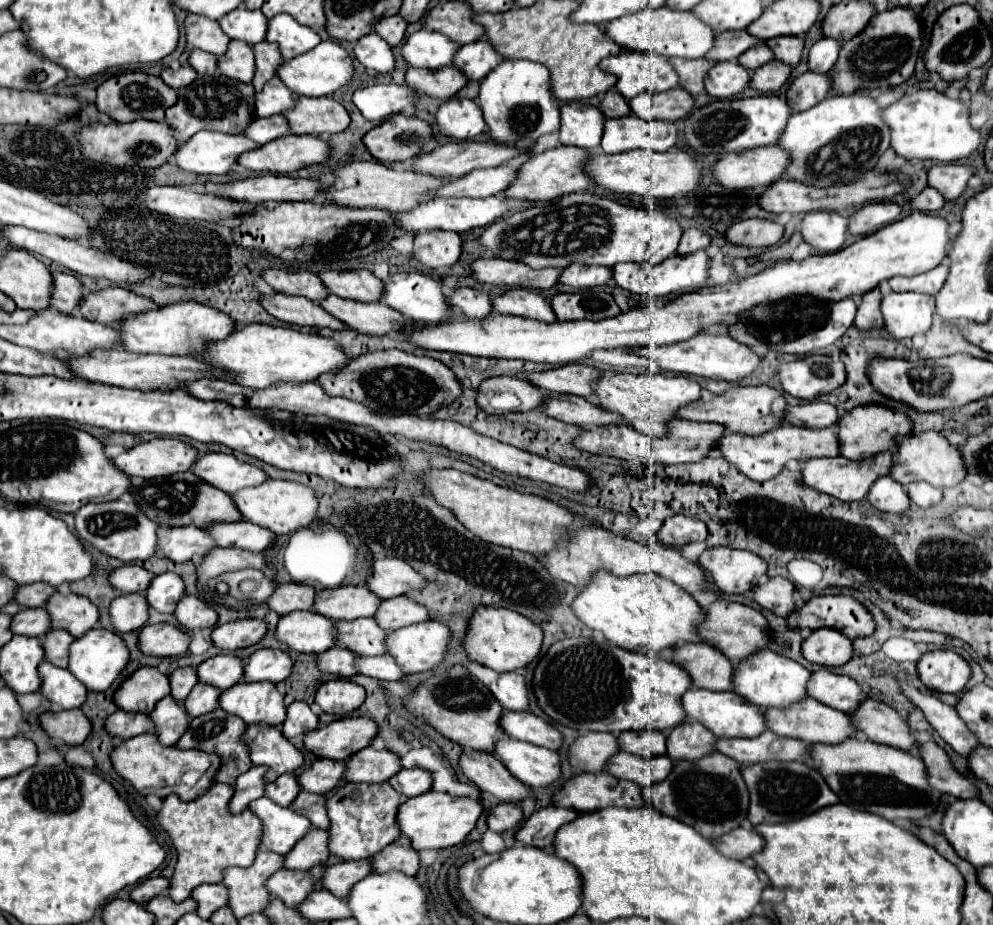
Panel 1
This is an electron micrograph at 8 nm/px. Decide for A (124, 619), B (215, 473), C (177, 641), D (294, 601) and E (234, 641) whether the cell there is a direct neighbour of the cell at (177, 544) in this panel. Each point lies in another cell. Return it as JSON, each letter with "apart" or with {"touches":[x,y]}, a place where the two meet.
{"A":"apart","B":"apart","C":"apart","D":"apart","E":"apart"}

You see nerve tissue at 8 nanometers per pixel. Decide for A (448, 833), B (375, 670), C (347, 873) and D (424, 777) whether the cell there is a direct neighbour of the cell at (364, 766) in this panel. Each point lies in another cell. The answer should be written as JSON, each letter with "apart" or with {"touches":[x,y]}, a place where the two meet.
{"A":"apart","B":"apart","C":"apart","D":{"touches":[394,774]}}

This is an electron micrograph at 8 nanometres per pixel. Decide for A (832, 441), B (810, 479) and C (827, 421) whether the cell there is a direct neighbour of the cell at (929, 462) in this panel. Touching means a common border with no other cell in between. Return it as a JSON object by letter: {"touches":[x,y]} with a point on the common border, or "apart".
{"A":"apart","B":{"touches":[892,464]},"C":"apart"}

